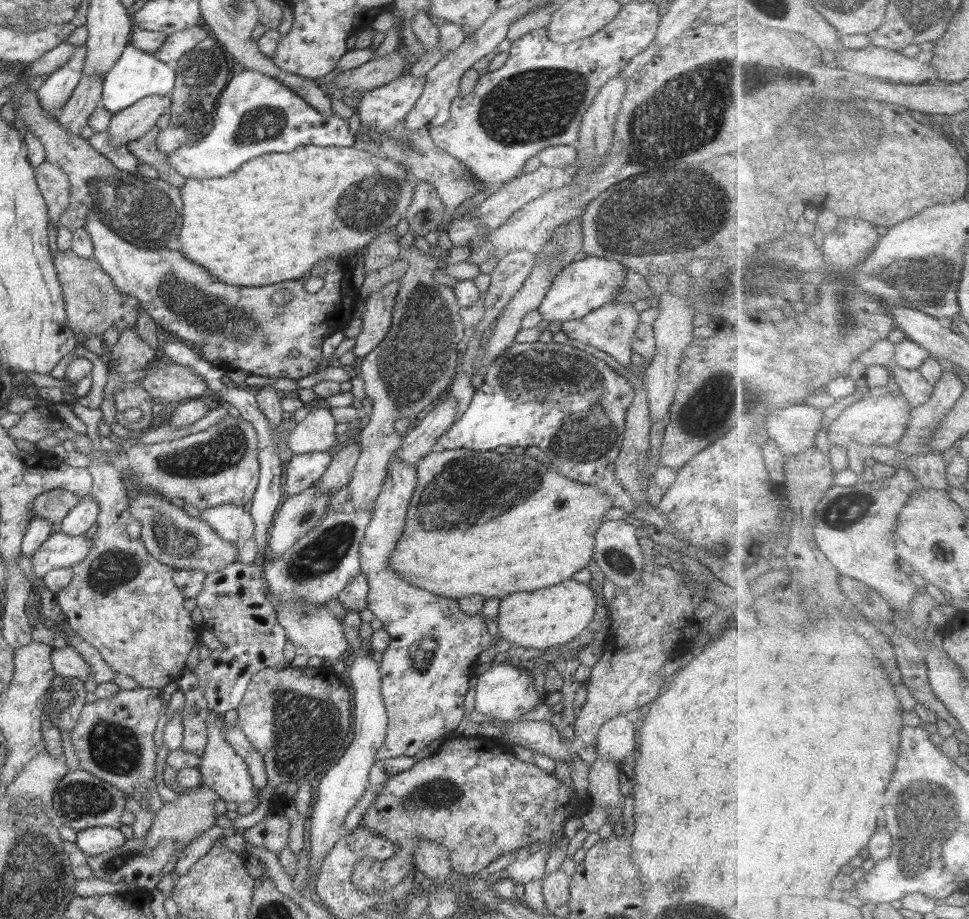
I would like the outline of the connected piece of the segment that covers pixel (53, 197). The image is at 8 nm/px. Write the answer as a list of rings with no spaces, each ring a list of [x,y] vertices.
[[[50,161],[33,168],[38,188],[45,198],[49,223],[60,227],[60,219],[73,202],[67,172]]]

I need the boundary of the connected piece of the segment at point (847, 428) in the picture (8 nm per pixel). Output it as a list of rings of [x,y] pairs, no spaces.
[[[883,392],[883,394],[890,394],[890,396],[886,396],[886,398],[868,398],[868,400],[862,400],[858,404],[852,404],[850,408],[846,408],[844,414],[828,430],[830,444],[842,446],[843,448],[852,446],[852,442],[860,442],[860,444],[866,444],[866,446],[884,444],[885,446],[898,447],[896,444],[900,440],[904,440],[910,426],[912,409],[908,407],[908,400],[903,393],[899,394],[898,398],[889,392]]]

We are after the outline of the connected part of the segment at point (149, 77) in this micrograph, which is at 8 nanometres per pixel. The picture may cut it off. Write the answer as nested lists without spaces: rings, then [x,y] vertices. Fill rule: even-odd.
[[[134,45],[125,46],[118,62],[104,75],[102,106],[111,113],[117,113],[136,104],[147,97],[164,97],[171,94],[175,85],[176,71],[174,65],[164,64],[153,54],[142,52]]]

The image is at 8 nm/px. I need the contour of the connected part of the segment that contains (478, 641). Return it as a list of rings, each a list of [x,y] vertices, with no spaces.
[[[394,458],[389,461],[388,469],[382,492],[375,500],[372,518],[359,548],[361,572],[366,575],[370,587],[367,608],[372,610],[374,616],[382,622],[383,629],[391,636],[388,648],[383,652],[379,663],[380,690],[387,712],[388,726],[384,744],[376,753],[376,760],[414,757],[419,751],[426,750],[430,742],[444,739],[444,734],[453,731],[464,718],[464,698],[472,686],[469,678],[472,668],[476,668],[478,664],[478,655],[499,641],[488,633],[487,624],[484,623],[480,611],[473,615],[464,613],[458,607],[458,599],[432,595],[424,589],[414,587],[389,566],[387,560],[390,553],[396,548],[397,540],[405,529],[409,502],[417,485],[417,470],[415,465]]]

